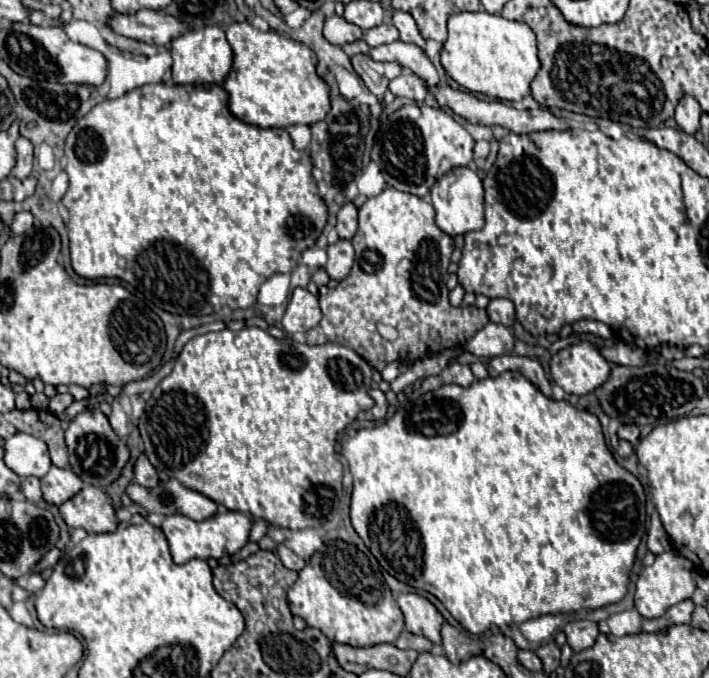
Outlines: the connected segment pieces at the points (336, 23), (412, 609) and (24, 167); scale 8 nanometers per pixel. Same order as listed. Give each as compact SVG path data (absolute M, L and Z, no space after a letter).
M329 16L325 20L323 34L331 44L337 44L337 46L345 46L363 38L363 30L355 28L355 24L345 22L341 16Z
M399 594L397 604L405 616L405 628L409 632L425 636L433 644L441 644L441 626L445 620L425 596Z
M19 138L15 148L17 148L17 164L11 170L11 176L27 178L31 174L31 168L33 168L33 146L27 138Z

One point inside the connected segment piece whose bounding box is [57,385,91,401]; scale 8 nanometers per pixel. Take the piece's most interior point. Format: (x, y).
(79, 393)

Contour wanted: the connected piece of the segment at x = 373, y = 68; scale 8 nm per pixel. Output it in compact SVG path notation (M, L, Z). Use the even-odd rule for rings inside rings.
M353 56L351 64L353 70L363 78L369 92L373 92L382 105L384 99L381 99L381 96L385 94L389 82L403 72L403 68L395 62L373 62L369 56Z

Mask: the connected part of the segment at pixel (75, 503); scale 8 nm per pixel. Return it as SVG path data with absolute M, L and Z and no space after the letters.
M85 486L79 494L59 506L63 520L71 528L85 528L87 532L115 532L117 518L111 498L101 488Z

